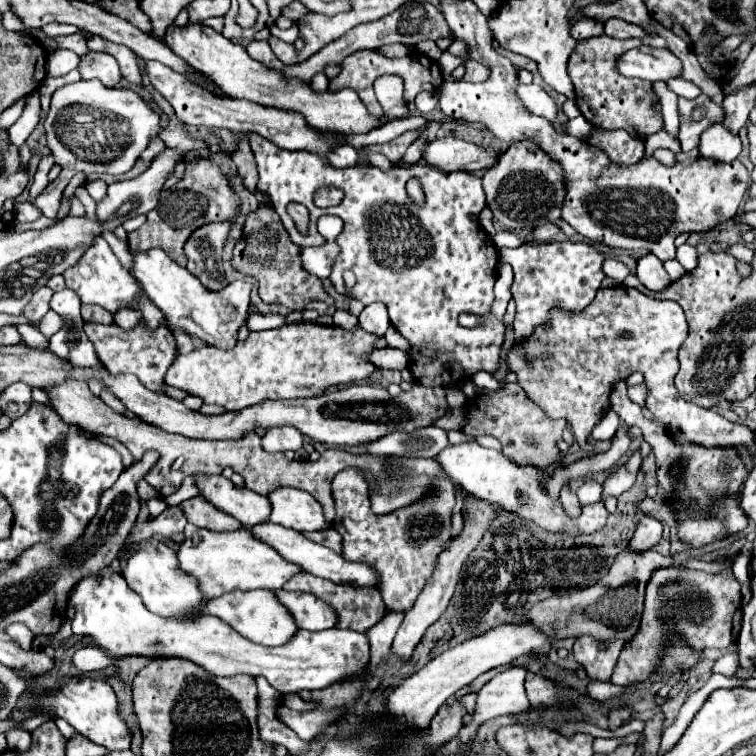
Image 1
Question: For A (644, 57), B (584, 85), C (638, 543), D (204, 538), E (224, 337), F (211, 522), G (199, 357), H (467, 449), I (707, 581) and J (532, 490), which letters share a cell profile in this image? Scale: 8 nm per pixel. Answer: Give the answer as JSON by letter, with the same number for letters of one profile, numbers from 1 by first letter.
{"A":1,"B":2,"C":3,"D":4,"E":5,"F":6,"G":7,"H":8,"I":9,"J":8}

